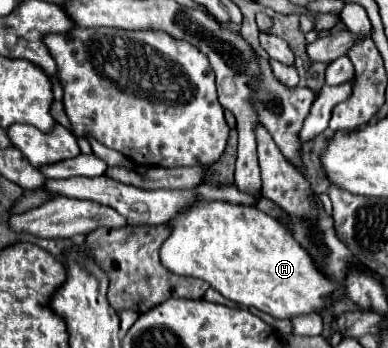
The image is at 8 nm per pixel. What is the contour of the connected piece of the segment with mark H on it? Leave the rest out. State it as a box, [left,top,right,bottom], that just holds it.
[161,202,337,320]

